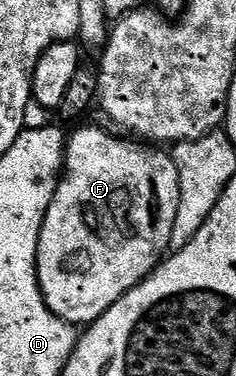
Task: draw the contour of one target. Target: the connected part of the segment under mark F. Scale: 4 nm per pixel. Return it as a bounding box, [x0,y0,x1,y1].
[43,126,181,322]

